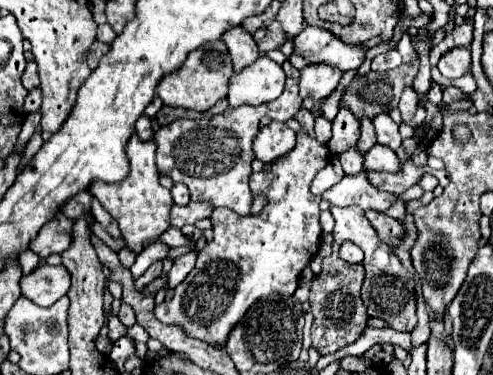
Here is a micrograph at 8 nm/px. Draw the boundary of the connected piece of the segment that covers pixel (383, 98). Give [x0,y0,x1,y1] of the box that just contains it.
[341,60,419,120]

